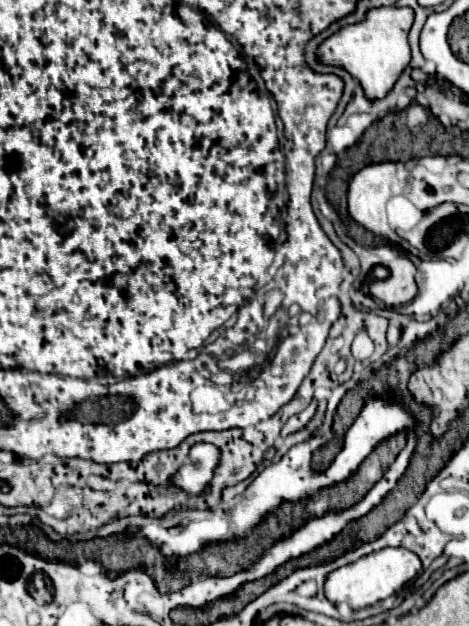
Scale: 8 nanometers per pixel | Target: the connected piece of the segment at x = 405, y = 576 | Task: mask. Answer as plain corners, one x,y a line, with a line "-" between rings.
384,547
380,551
372,551
360,557
354,563
338,567
326,575
324,591
332,603
348,603
352,609
362,609
374,605
392,593
396,593
404,583
408,583
420,571
422,563
416,553
406,547

